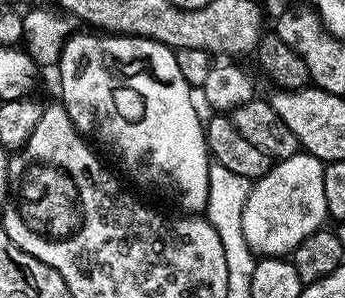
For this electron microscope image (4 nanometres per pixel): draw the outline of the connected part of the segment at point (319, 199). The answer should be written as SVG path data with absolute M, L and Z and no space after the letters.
M296 153L278 160L269 173L252 182L245 213L241 213L241 229L245 229L245 241L249 241L249 249L256 256L290 256L305 237L328 222L324 166L317 157Z

